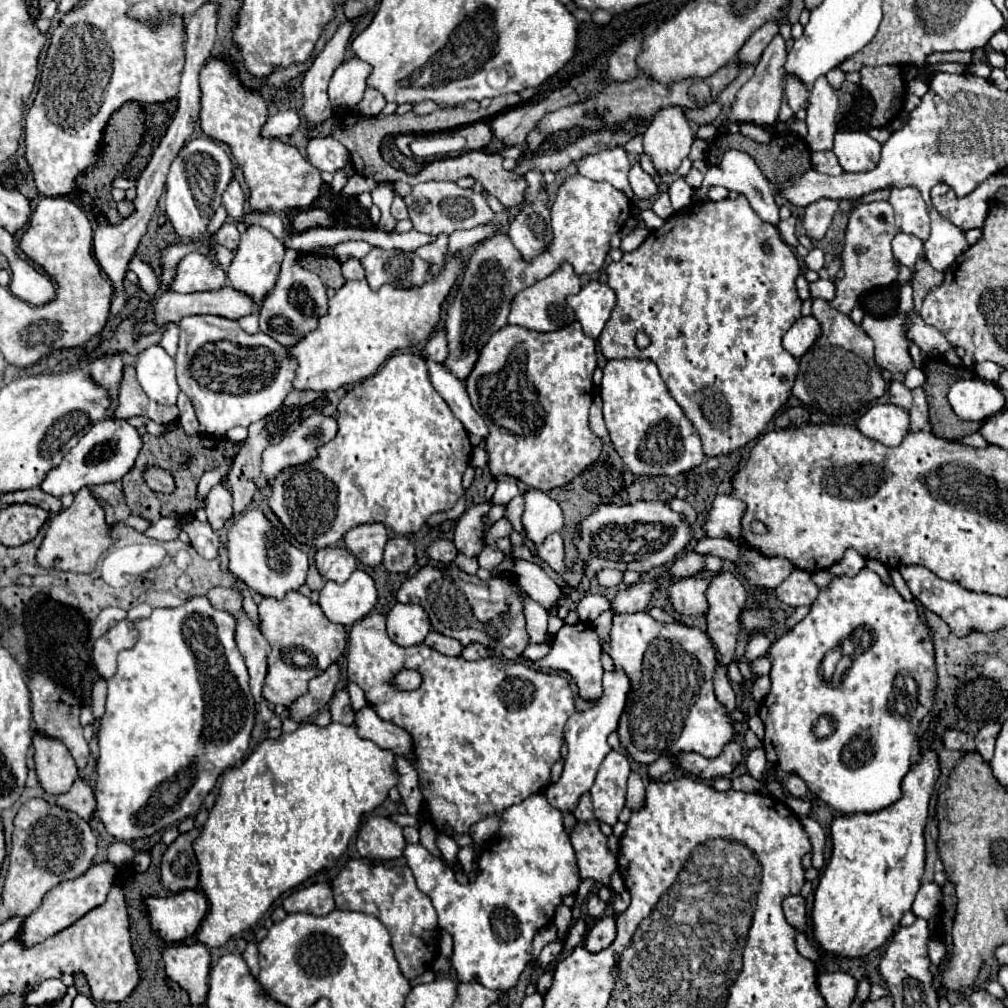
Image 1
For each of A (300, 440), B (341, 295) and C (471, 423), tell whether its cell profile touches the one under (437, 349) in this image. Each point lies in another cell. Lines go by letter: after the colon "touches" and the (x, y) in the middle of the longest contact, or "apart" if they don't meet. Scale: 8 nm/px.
A: apart
B: touches (429, 335)
C: touches (430, 357)

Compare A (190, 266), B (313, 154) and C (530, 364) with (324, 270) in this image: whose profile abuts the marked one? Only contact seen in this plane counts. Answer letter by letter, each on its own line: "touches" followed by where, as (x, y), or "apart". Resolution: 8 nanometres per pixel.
A: apart
B: apart
C: apart

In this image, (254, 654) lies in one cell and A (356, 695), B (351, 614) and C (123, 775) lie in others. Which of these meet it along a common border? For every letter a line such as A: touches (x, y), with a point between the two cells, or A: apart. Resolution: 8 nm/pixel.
A: apart
B: apart
C: touches (244, 662)

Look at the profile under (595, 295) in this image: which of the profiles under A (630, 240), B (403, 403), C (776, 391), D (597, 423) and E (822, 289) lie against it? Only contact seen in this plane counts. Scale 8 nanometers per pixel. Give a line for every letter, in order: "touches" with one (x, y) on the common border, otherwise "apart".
A: apart
B: apart
C: touches (612, 310)
D: apart
E: apart

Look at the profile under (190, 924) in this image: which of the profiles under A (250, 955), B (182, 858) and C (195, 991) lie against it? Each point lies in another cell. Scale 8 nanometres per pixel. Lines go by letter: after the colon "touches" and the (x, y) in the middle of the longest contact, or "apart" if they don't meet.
A: apart
B: touches (186, 889)
C: touches (174, 942)

